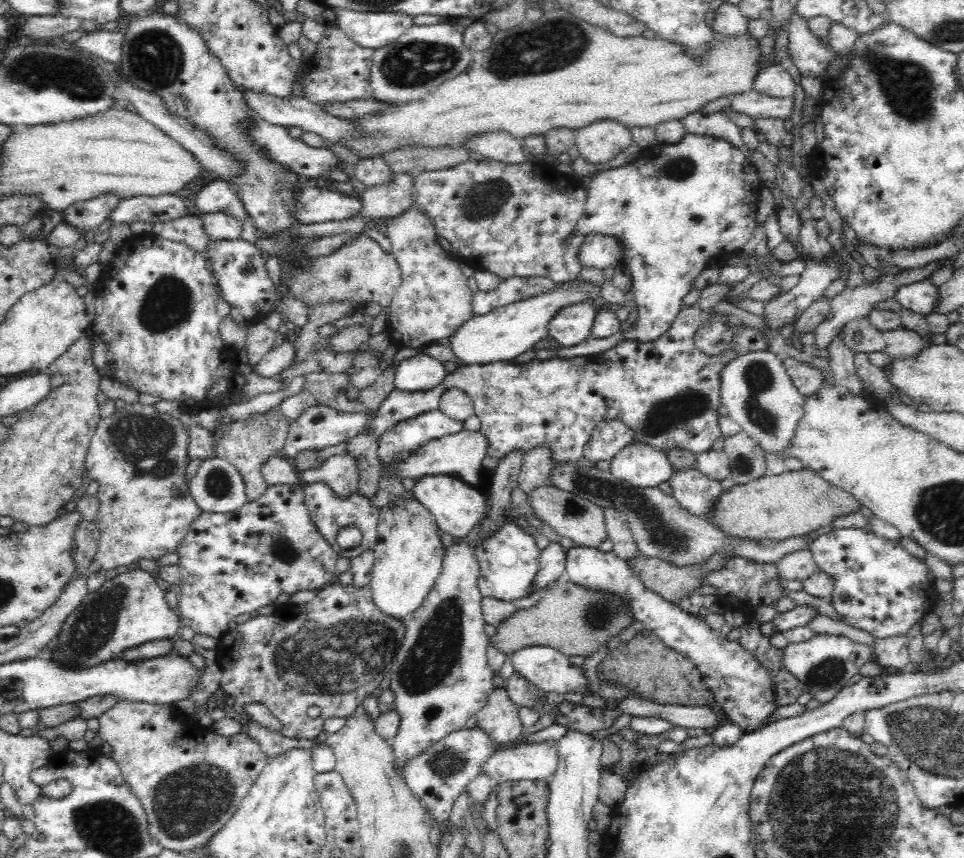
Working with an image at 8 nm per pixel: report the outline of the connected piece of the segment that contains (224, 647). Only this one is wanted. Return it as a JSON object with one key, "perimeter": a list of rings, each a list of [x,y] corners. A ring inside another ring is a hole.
{"perimeter":[[[336,582],[328,586],[328,588],[317,590],[315,599],[308,602],[308,604],[294,606],[288,601],[284,605],[276,606],[271,616],[258,616],[253,614],[239,620],[236,628],[232,628],[232,630],[228,630],[226,633],[222,634],[218,638],[218,645],[216,648],[217,659],[222,670],[219,686],[222,686],[222,690],[224,690],[226,696],[232,695],[236,699],[234,708],[240,712],[240,716],[247,718],[246,713],[242,711],[242,706],[244,706],[244,704],[252,704],[252,702],[263,704],[276,718],[278,718],[280,724],[284,727],[281,731],[284,737],[297,738],[298,740],[302,740],[302,738],[304,738],[304,740],[310,740],[323,732],[323,723],[325,720],[335,717],[348,719],[350,716],[353,716],[353,712],[361,706],[366,697],[370,696],[371,691],[375,688],[379,688],[380,681],[383,677],[387,675],[390,676],[390,666],[396,657],[397,650],[400,649],[402,645],[404,632],[405,627],[403,622],[385,616],[374,605],[369,586],[366,586],[366,588],[357,588],[356,585],[351,584],[344,586]],[[310,706],[318,706],[318,708],[320,708],[321,712],[318,718],[309,717],[308,708],[310,708]]]}

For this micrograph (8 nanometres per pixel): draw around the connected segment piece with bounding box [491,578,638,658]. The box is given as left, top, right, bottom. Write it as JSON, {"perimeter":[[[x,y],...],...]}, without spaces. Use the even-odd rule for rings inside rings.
{"perimeter":[[[565,578],[550,585],[541,597],[535,606],[516,610],[511,618],[498,626],[496,635],[491,636],[496,649],[512,655],[528,646],[544,646],[558,650],[568,658],[586,658],[606,646],[612,637],[618,637],[623,630],[638,625],[630,611],[630,603],[618,595],[586,589]]]}

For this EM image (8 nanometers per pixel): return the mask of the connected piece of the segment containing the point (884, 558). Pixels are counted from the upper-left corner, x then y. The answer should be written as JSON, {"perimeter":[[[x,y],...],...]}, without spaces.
{"perimeter":[[[832,527],[829,532],[808,542],[806,548],[812,553],[817,570],[828,574],[834,580],[834,589],[828,598],[834,611],[839,614],[838,622],[843,622],[855,630],[862,630],[877,639],[906,637],[913,626],[921,623],[936,608],[936,576],[932,575],[924,560],[908,553],[896,540],[882,538],[865,531],[864,528]]]}

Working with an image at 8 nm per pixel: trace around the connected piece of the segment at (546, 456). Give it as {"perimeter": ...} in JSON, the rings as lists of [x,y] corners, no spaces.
{"perimeter":[[[536,446],[524,453],[518,484],[524,492],[548,485],[550,470],[555,466],[553,451],[547,446]]]}

